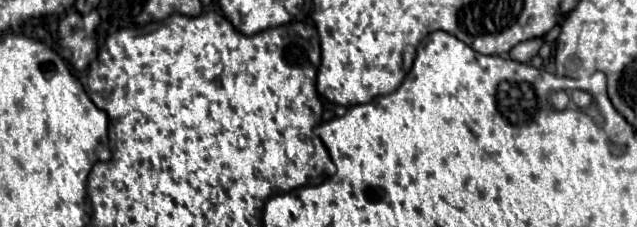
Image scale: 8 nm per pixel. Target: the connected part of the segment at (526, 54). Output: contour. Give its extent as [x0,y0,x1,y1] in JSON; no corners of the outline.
[509,38,544,62]

